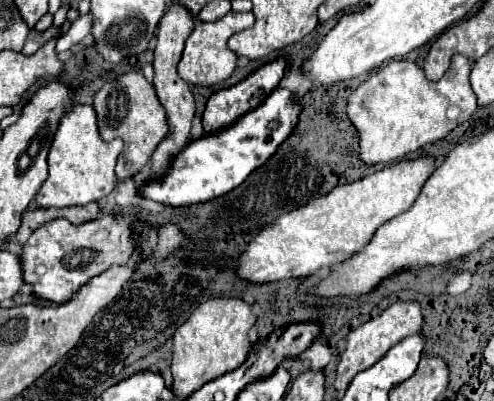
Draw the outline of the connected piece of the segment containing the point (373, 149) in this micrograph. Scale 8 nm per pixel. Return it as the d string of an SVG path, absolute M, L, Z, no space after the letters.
M455 54L445 76L431 82L415 62L393 60L361 82L347 104L347 116L361 136L361 160L365 164L393 162L423 144L445 138L455 126L465 122L477 110L477 98L469 84L471 64L467 56Z

